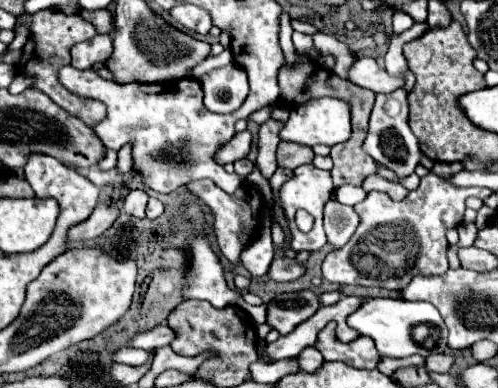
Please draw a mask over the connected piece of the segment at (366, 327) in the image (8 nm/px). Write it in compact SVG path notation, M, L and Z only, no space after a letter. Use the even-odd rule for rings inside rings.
M366 298L360 304L360 308L348 316L346 322L348 322L350 328L358 330L360 334L370 336L374 340L374 344L376 344L376 350L382 356L404 358L404 356L412 356L412 354L416 354L420 350L422 350L422 356L430 356L432 352L442 348L442 342L434 350L420 348L412 340L412 334L410 334L410 328L414 324L434 324L438 328L444 326L444 320L442 320L440 312L432 304L428 304L428 302L408 302L408 300L396 300L396 298Z

